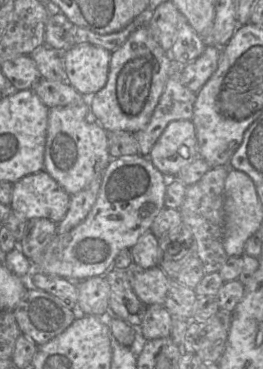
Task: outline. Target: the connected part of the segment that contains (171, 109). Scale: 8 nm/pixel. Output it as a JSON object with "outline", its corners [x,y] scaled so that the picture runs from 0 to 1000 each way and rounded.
{"outline":[[[654,168],[650,201],[567,333],[548,350],[510,360],[529,393],[529,420],[567,423],[586,390],[646,331],[730,322],[745,252],[684,220],[696,179]]]}

